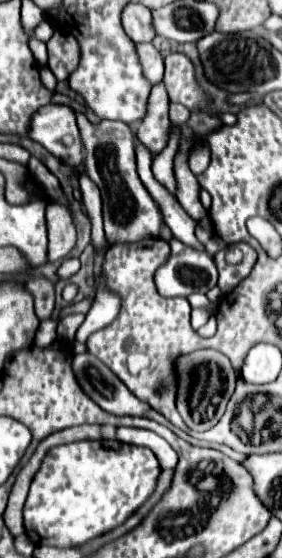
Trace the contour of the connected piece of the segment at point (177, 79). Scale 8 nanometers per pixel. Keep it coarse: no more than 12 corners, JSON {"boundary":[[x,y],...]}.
{"boundary":[[168,54],[166,92],[190,110],[204,102],[194,66]]}

